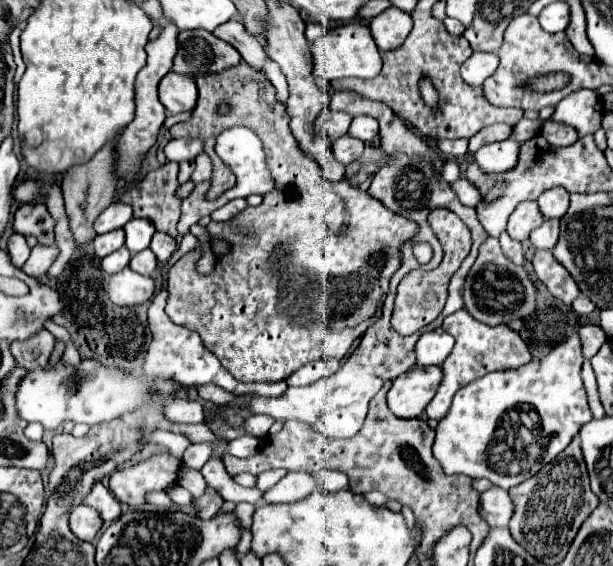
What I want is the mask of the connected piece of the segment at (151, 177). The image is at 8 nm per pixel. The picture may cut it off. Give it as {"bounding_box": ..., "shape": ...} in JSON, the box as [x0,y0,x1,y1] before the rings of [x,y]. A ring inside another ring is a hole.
{"bounding_box":[119,163,181,237],"shape":[[[165,163],[163,167],[159,167],[155,171],[149,171],[139,183],[135,183],[133,187],[129,187],[125,193],[119,195],[119,201],[123,201],[123,203],[129,203],[129,197],[131,197],[133,217],[149,219],[151,223],[155,223],[157,231],[165,231],[171,237],[179,235],[177,233],[177,221],[179,221],[179,215],[181,215],[181,211],[179,211],[181,201],[175,197],[175,189],[179,187],[177,171],[179,171],[177,163]]]}

